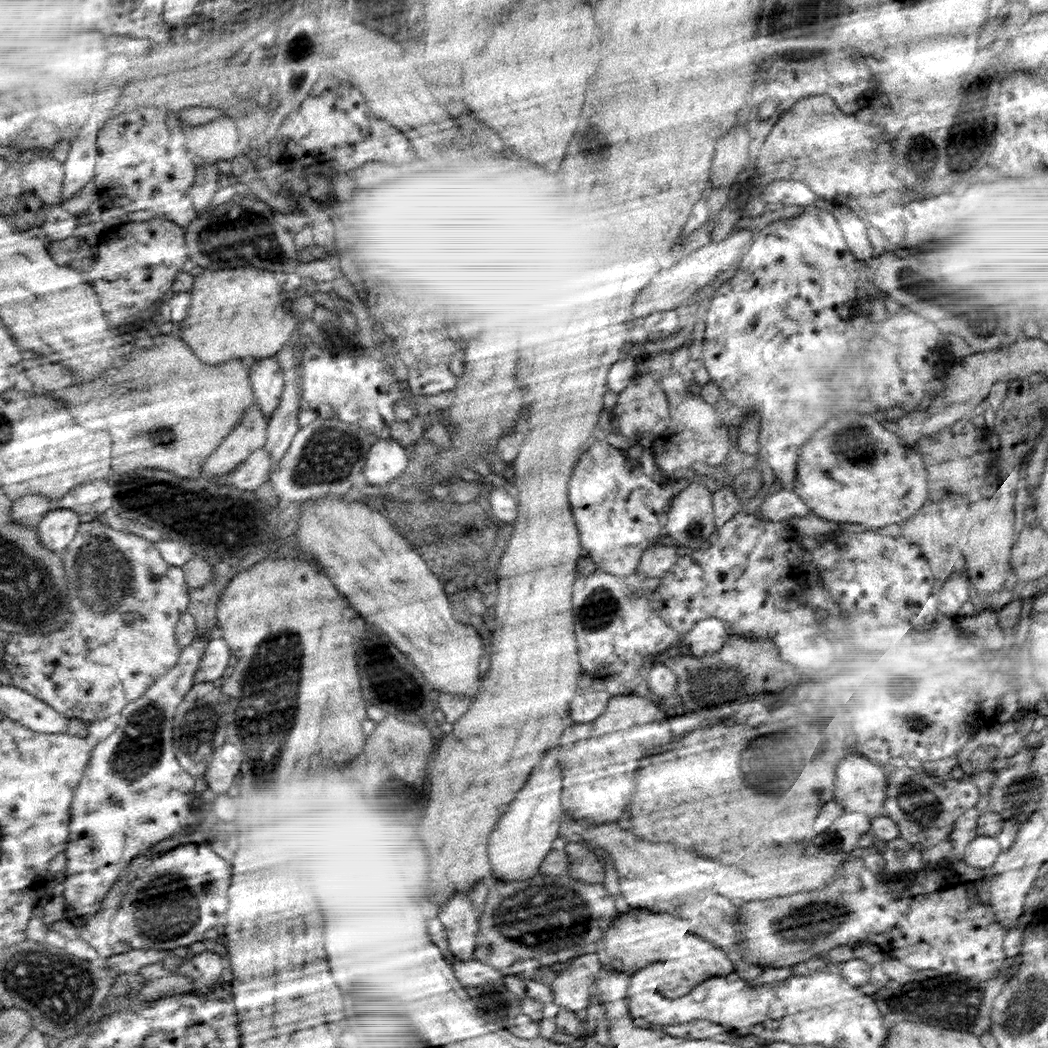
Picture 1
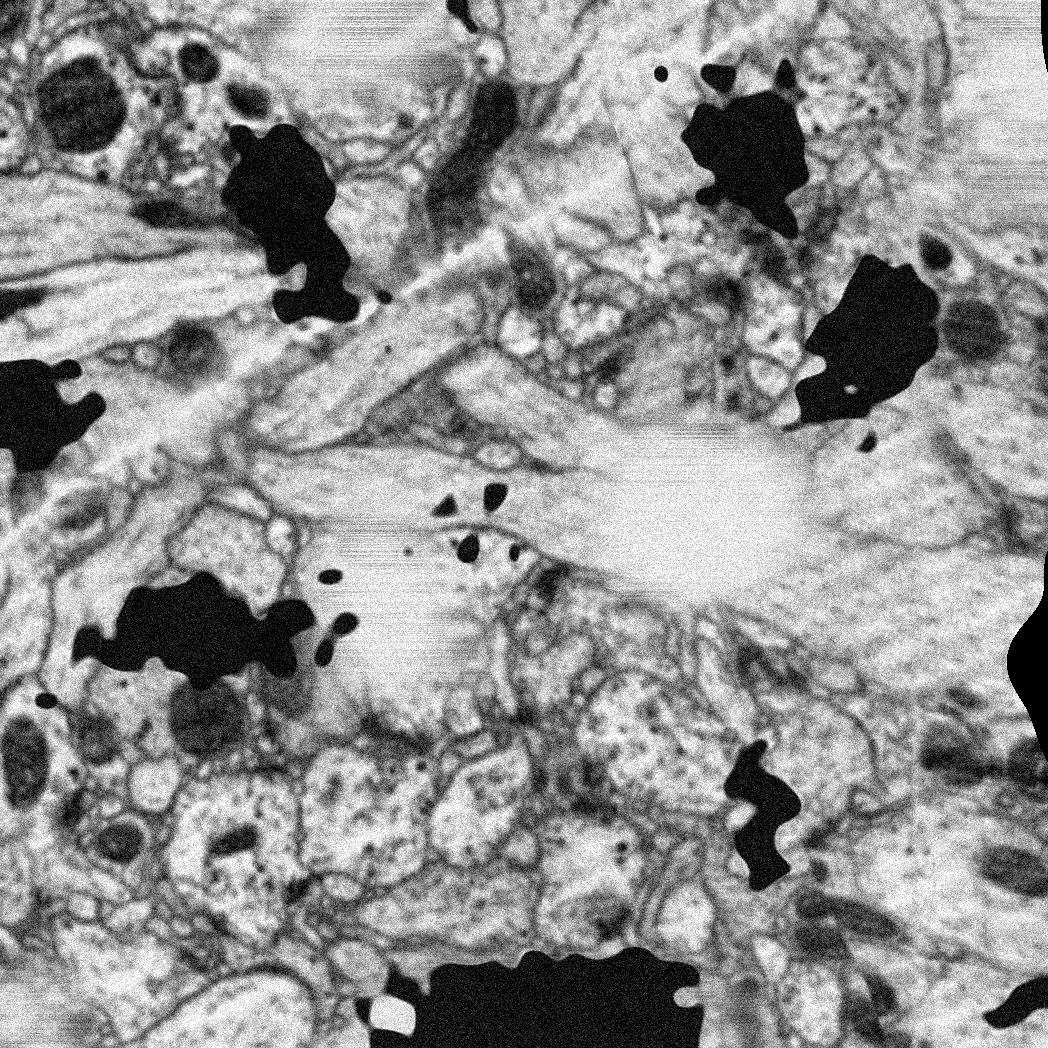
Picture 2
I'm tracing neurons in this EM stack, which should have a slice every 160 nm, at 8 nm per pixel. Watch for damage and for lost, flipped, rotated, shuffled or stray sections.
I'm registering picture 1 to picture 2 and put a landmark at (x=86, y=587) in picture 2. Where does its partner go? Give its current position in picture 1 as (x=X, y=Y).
(x=650, y=889)

